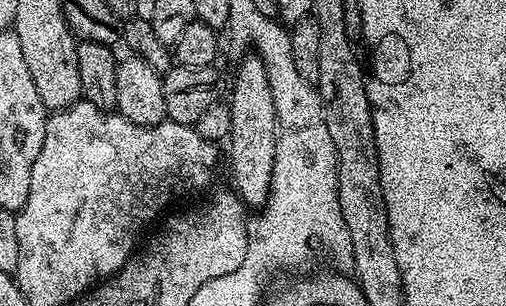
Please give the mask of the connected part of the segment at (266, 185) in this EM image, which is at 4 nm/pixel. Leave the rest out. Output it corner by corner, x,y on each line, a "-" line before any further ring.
258,57
244,59
240,68
236,71
236,80
232,83
232,99
227,100
230,109
230,133
226,140
226,163
232,166
232,183
237,195
240,196
245,208
260,209
268,199
272,188
272,174
274,173
274,153
276,152
276,110
274,109
274,97
270,93
270,81
266,77
266,69

